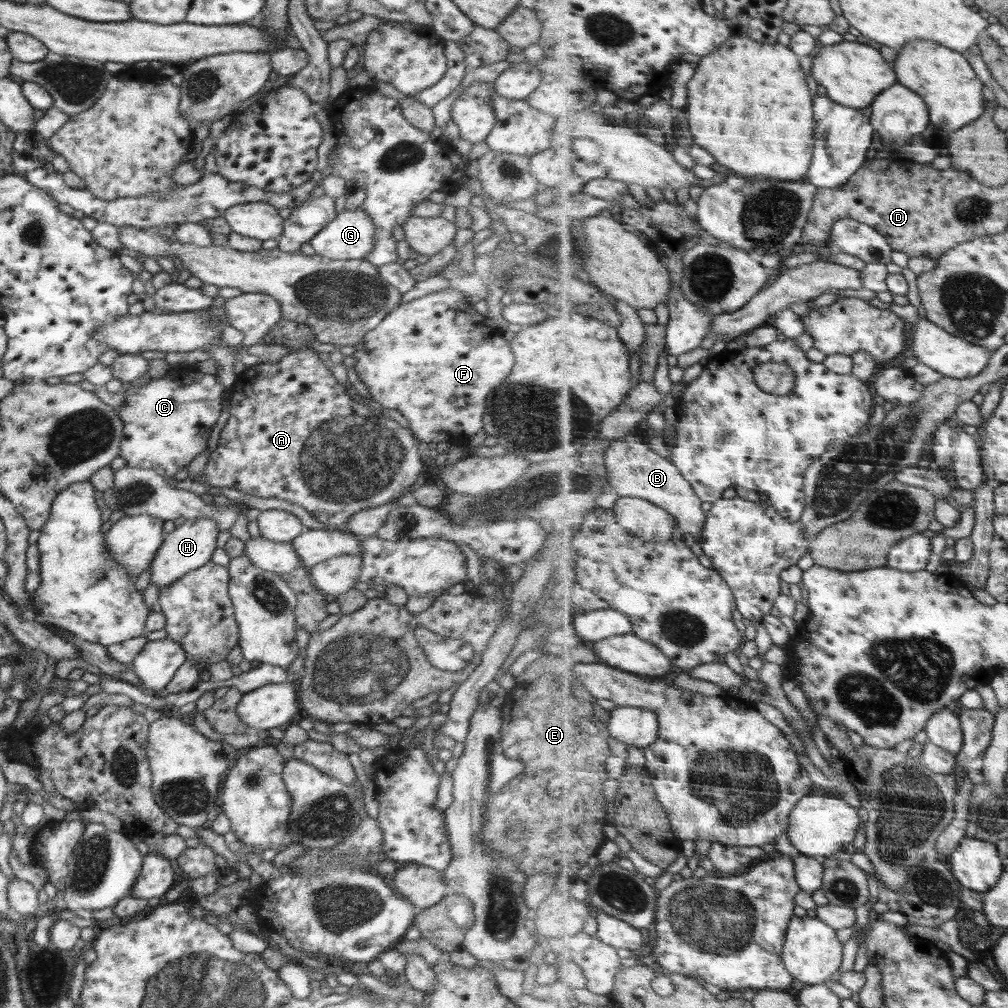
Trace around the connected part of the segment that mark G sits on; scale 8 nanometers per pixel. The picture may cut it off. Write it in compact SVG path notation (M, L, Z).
M362 207L345 208L309 243L320 256L332 260L358 260L373 250L374 233L374 221Z

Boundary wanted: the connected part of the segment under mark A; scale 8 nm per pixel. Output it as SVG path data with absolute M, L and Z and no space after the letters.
M281 319L274 329L262 339L262 344L266 345L283 345L290 349L290 354L282 356L276 364L269 364L263 360L259 360L255 366L250 366L247 371L237 376L236 383L231 388L230 417L226 420L226 424L220 433L218 447L212 452L209 462L204 467L204 471L200 475L196 475L194 481L207 484L208 486L216 486L216 488L236 488L246 494L252 496L260 496L260 498L280 498L287 500L292 504L298 504L304 507L316 520L331 524L332 526L346 526L348 519L355 512L388 504L396 501L402 494L408 492L418 480L423 472L424 464L420 459L418 445L420 441L414 438L413 433L403 428L397 421L384 414L374 413L367 406L355 402L347 394L346 389L340 385L330 368L326 368L323 357L320 353L315 352L307 345L308 338L315 339L312 327L308 327L306 323L296 324L286 319Z

